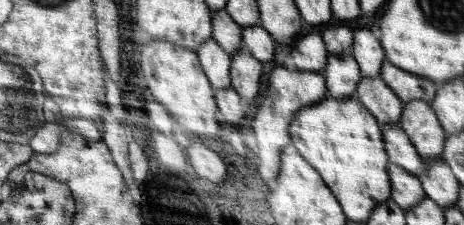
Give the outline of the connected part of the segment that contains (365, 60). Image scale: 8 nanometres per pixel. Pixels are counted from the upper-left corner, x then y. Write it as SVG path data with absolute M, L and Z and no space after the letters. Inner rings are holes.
M356 27L353 31L353 45L350 54L359 64L361 75L376 78L381 74L385 52L381 41L374 37L370 30L360 30Z

